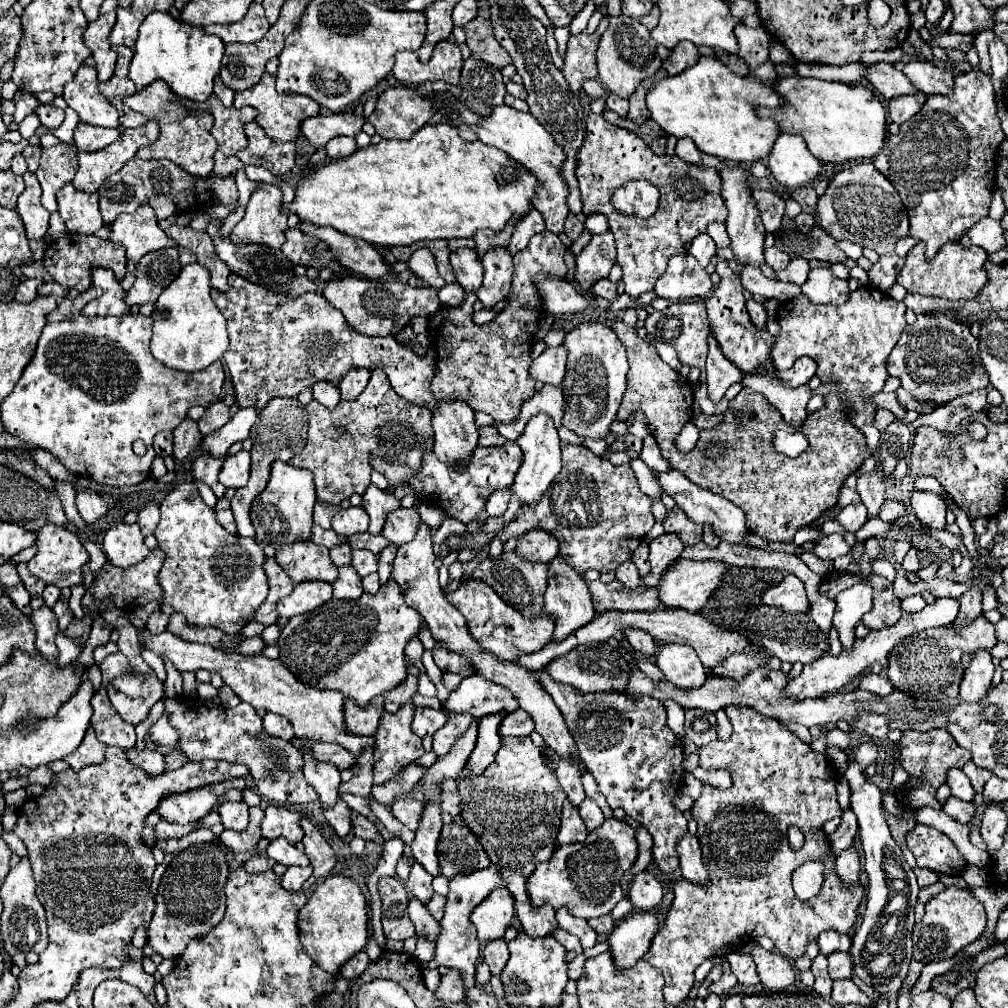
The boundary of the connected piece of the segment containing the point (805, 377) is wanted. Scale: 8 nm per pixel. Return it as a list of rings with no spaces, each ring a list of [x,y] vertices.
[[[800,358],[790,370],[778,372],[778,376],[782,378],[782,382],[786,382],[788,386],[806,384],[814,374],[816,374],[816,364],[810,358]]]

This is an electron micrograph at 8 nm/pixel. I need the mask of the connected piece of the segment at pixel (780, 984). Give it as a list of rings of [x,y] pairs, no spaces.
[[[754,944],[752,958],[758,966],[760,982],[764,984],[766,990],[782,992],[796,980],[796,970],[794,970],[792,962],[788,958],[784,958],[782,954],[778,954],[776,950],[766,952],[764,948]]]

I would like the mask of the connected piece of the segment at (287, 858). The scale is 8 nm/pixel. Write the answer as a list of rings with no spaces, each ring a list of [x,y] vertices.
[[[282,838],[270,842],[266,854],[268,854],[272,860],[276,860],[276,862],[280,862],[280,864],[286,864],[286,866],[308,866],[308,864],[310,864],[310,860],[306,858],[304,852],[296,850],[292,844],[288,844],[288,842],[282,840]]]

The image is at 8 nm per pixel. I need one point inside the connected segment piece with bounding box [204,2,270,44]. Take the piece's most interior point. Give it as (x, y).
(253, 26)

